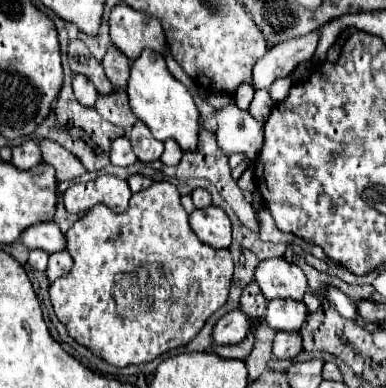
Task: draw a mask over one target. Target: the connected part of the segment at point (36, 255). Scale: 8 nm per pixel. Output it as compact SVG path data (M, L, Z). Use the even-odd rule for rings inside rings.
M32 250L28 262L30 262L30 266L34 270L44 270L46 264L48 264L48 252L44 252L44 250Z

